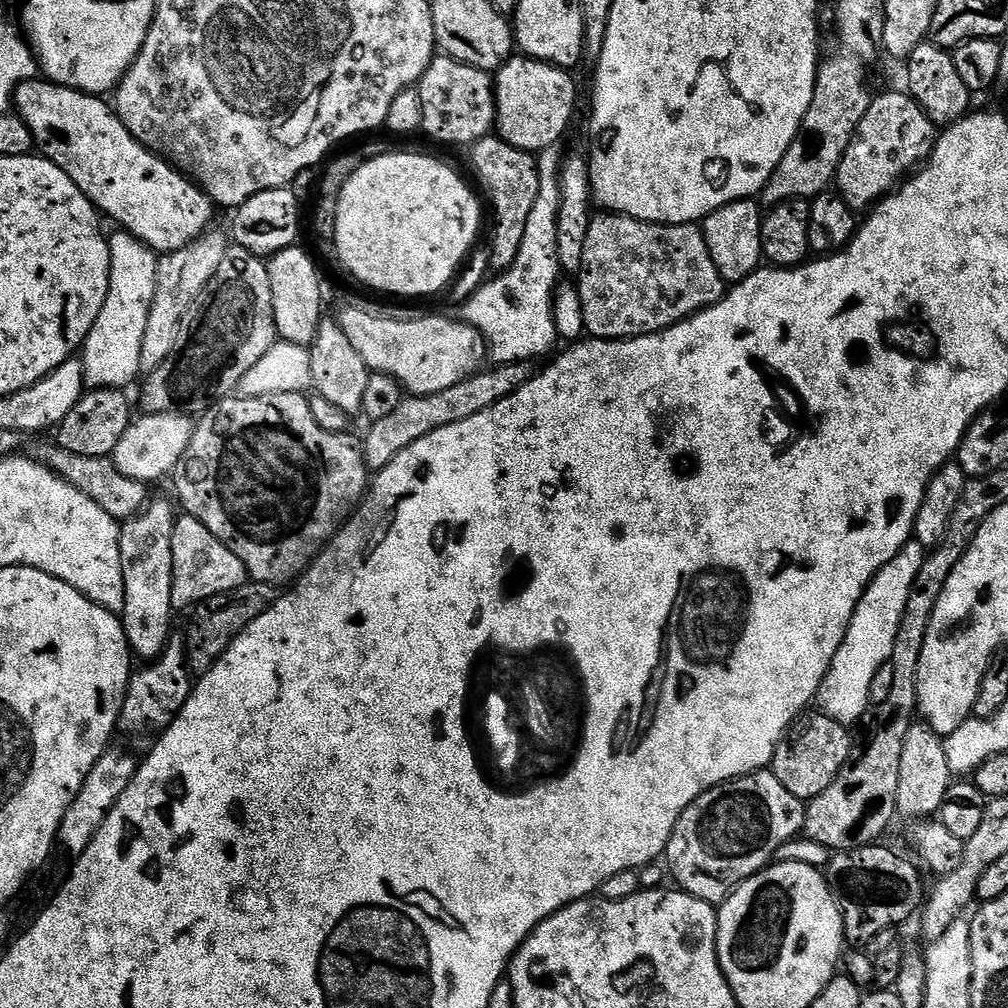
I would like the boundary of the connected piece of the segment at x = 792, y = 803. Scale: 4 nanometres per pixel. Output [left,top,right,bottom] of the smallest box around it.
[668,771,805,906]

